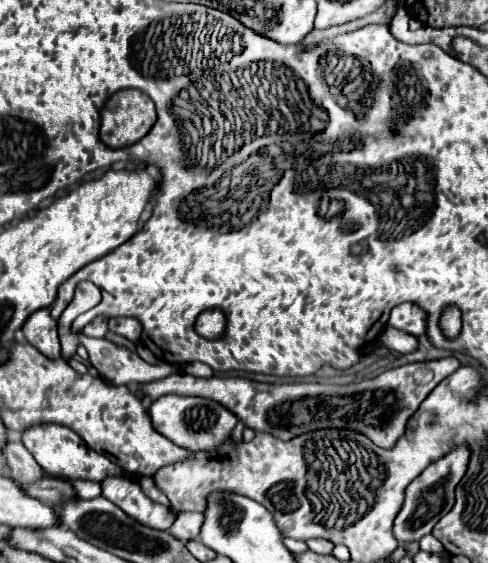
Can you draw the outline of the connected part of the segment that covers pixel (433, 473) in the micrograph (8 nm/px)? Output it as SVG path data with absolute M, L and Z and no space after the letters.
M456 446L454 452L448 452L434 464L430 464L408 488L406 488L406 500L400 510L400 514L394 520L394 536L398 542L412 542L420 540L422 536L430 534L432 528L438 524L442 516L454 506L454 490L464 478L464 472L468 468L470 452L468 446Z

